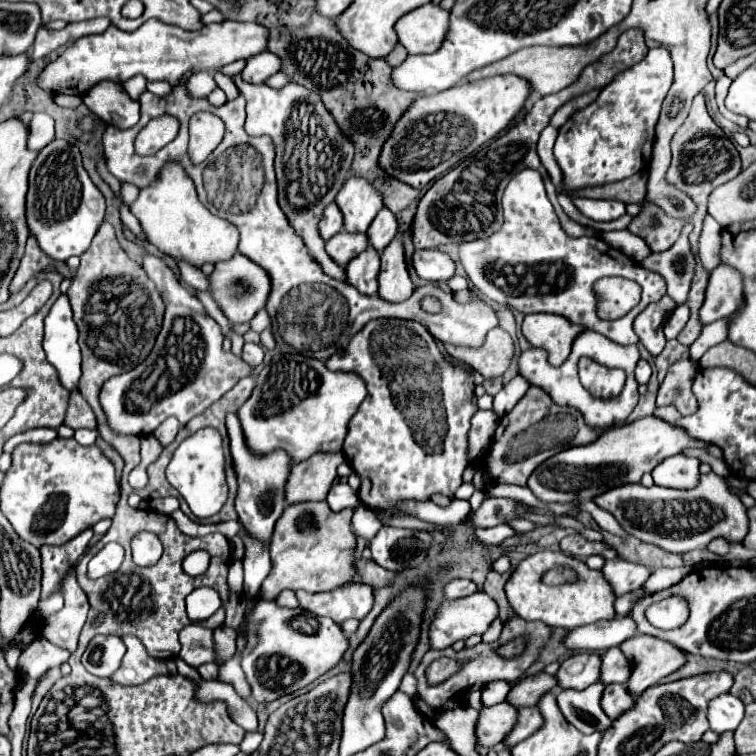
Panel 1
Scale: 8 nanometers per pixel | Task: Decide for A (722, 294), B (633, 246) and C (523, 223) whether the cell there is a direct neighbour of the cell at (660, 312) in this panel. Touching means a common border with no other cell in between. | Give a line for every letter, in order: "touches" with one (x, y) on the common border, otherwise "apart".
A: apart
B: apart
C: touches (639, 313)

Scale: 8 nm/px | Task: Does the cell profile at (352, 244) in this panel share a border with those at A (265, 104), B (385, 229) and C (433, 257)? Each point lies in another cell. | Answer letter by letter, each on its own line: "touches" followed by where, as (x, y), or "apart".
A: touches (330, 257)
B: touches (366, 240)
C: apart

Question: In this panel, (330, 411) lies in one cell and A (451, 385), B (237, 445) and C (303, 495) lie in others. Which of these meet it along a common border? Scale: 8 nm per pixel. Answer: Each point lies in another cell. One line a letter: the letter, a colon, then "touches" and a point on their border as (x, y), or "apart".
A: touches (361, 402)
B: touches (257, 454)
C: touches (316, 454)

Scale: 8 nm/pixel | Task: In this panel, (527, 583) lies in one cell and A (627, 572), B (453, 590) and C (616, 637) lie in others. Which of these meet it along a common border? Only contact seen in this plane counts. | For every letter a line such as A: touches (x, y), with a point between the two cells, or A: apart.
A: touches (608, 583)
B: apart
C: touches (591, 623)

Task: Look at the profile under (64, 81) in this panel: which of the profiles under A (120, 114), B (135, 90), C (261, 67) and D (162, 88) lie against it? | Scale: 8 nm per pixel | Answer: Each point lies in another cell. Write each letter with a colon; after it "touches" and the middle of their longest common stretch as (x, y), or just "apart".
A: touches (101, 82)
B: touches (135, 75)
C: touches (255, 54)
D: touches (163, 81)

